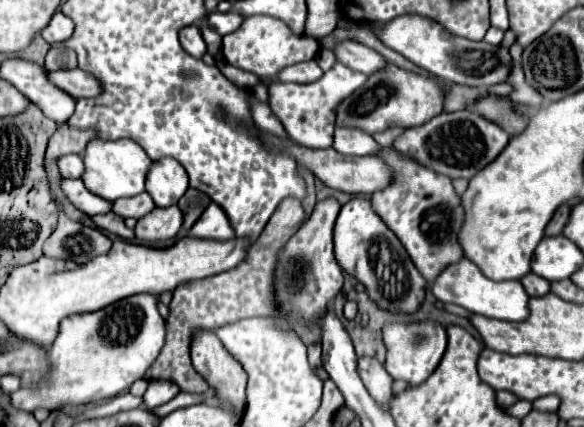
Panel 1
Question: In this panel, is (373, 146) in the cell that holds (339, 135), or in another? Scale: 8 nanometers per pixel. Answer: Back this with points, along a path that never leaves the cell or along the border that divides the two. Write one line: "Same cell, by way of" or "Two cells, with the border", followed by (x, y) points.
Same cell, by way of (356, 141)

